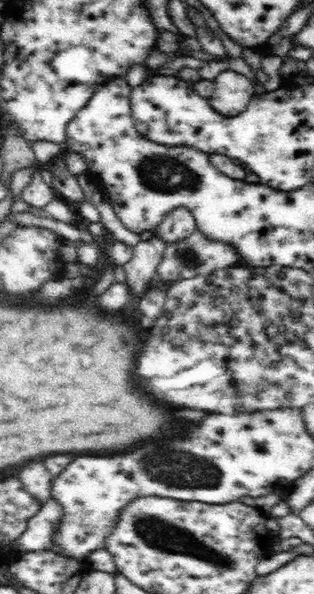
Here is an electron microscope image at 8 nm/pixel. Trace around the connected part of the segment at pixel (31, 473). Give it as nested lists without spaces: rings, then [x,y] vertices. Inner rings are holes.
[[[28,462],[20,470],[18,480],[22,482],[24,490],[39,500],[41,504],[51,497],[55,477],[42,462]]]

